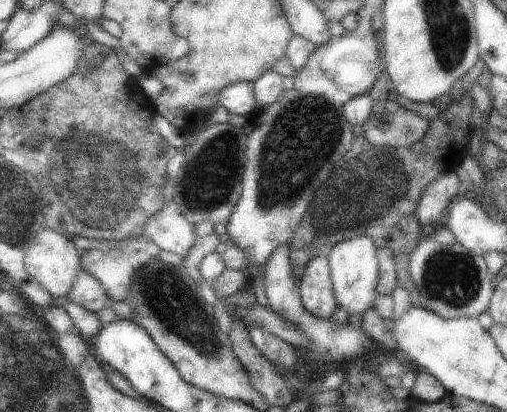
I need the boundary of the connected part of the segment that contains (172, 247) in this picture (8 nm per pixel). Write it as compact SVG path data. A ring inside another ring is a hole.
M174 201L165 204L157 215L153 215L147 221L143 235L154 241L161 249L182 257L189 252L197 236L195 224L187 221L179 213Z

